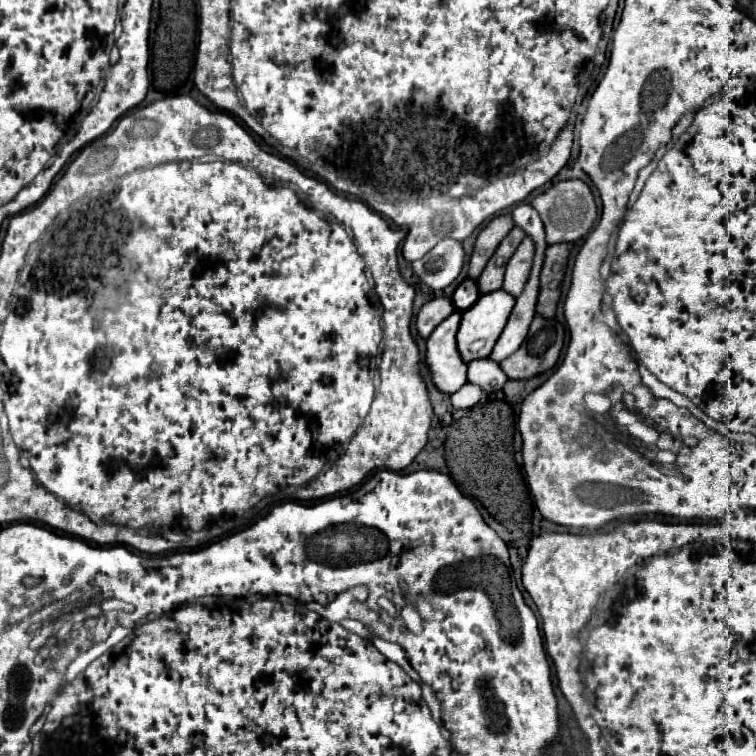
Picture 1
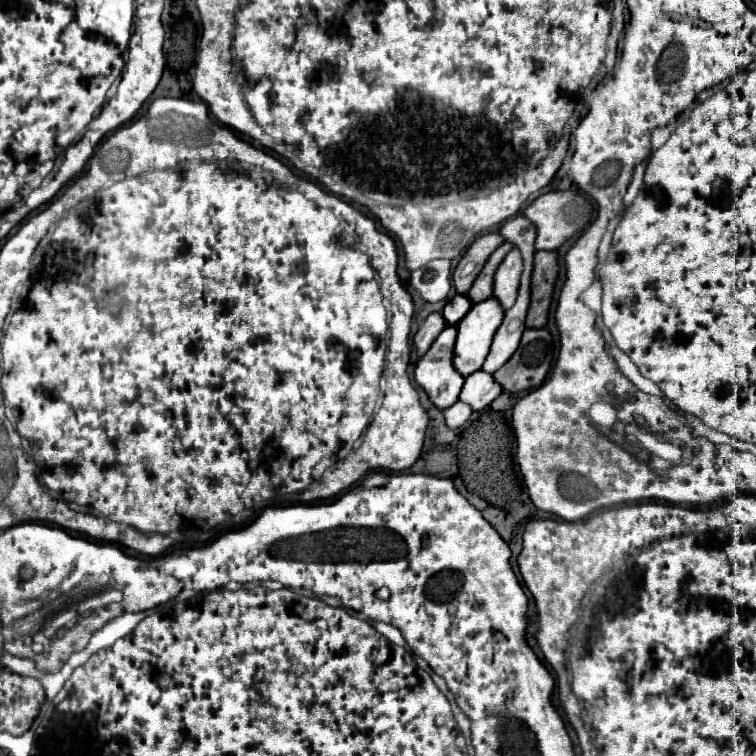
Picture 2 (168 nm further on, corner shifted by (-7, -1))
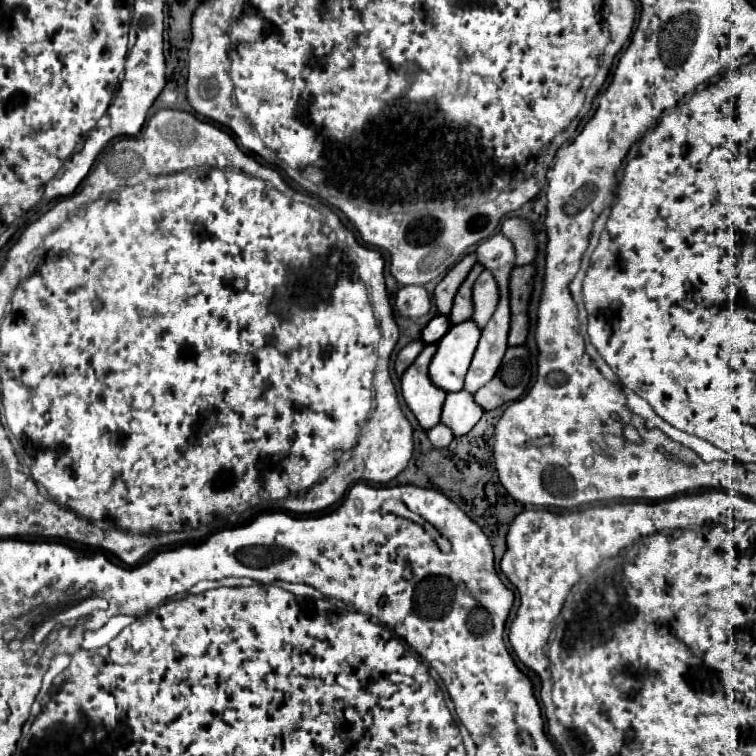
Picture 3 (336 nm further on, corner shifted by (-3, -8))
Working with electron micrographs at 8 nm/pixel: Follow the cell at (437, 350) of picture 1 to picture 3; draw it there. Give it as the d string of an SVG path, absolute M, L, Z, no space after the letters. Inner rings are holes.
M427 344L401 378L403 398L423 430L433 428L439 422L441 408L447 396L427 376L429 360L433 358L433 354L435 354L435 344Z

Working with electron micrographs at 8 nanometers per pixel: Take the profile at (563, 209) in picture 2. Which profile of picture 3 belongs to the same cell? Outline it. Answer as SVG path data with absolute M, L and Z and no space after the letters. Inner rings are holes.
M509 218L501 226L501 234L513 240L515 246L515 266L525 266L535 260L537 254L537 240L533 228L523 218Z

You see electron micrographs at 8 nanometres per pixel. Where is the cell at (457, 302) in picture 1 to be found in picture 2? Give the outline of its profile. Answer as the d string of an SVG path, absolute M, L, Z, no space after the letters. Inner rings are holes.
M455 295L443 309L443 317L447 321L447 325L457 325L465 313L471 309L473 303L469 303L469 297L467 295Z

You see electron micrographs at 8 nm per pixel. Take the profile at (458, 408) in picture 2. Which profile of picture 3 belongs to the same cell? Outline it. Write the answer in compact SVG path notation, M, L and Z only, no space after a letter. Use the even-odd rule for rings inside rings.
M437 424L435 428L431 428L431 430L427 432L427 436L429 436L429 440L431 440L431 444L433 444L435 448L445 448L445 446L449 446L451 440L453 440L451 430L449 430L447 426L443 426L443 424Z

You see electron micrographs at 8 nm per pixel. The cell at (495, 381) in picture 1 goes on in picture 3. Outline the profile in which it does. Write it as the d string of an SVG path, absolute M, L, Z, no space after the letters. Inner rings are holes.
M459 390L459 392L447 394L443 412L441 412L441 424L451 428L455 436L463 436L479 422L481 416L483 416L483 410L481 406L475 404L473 394Z

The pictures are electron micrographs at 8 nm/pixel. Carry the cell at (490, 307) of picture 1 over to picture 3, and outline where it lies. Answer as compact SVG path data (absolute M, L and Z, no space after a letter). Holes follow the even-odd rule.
M471 322L451 326L447 334L437 342L437 352L429 364L429 378L437 388L457 392L463 388L467 368L477 348L481 330Z

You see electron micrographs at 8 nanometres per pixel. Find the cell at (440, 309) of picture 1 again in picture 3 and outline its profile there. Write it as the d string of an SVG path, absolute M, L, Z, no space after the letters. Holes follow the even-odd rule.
M421 340L409 342L409 344L397 354L397 358L395 358L395 374L401 376L401 374L411 366L411 362L419 356L421 350L423 350L423 342L421 342Z

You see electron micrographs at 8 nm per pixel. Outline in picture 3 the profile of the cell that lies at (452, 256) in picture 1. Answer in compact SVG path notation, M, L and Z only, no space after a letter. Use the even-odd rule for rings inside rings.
M423 286L401 288L395 296L395 310L403 318L421 318L431 308L431 296Z

